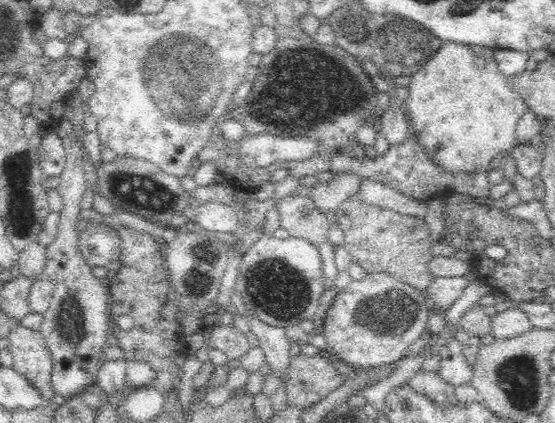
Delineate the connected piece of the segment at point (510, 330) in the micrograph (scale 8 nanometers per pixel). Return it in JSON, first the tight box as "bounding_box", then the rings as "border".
{"bounding_box":[489,307,532,339],"border":[[[518,307],[507,308],[506,310],[491,317],[491,331],[489,339],[507,339],[529,331],[532,322],[527,314]]]}

